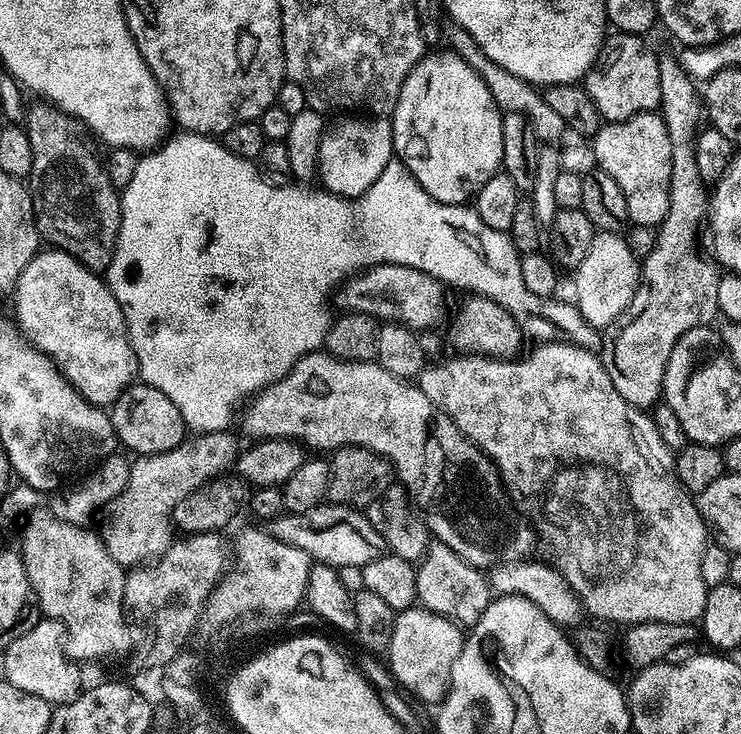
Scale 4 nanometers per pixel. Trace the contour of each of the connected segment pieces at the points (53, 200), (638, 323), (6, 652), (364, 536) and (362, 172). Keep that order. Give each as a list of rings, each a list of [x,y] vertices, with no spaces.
[[[36,102],[26,112],[26,131],[30,138],[30,150],[34,150],[34,166],[30,177],[32,205],[36,211],[36,229],[53,249],[69,252],[82,266],[97,274],[107,273],[114,258],[114,250],[120,233],[121,193],[110,182],[102,156],[96,153],[98,140],[76,117],[60,111],[47,103]]]
[[[666,56],[660,58],[659,85],[662,89],[660,115],[671,142],[670,206],[666,218],[655,229],[654,250],[643,257],[640,285],[636,287],[630,306],[603,329],[598,349],[606,374],[610,374],[610,382],[614,382],[614,390],[641,410],[651,409],[661,399],[666,362],[670,362],[678,338],[691,328],[711,325],[720,310],[718,282],[721,273],[711,259],[703,260],[696,253],[696,239],[700,228],[702,232],[710,199],[694,157],[702,102],[685,70]]]
[[[42,618],[33,628],[26,630],[22,638],[14,638],[14,642],[3,649],[2,656],[3,679],[10,686],[18,686],[18,690],[26,690],[26,694],[38,694],[38,698],[46,698],[46,702],[53,706],[65,704],[80,696],[81,665],[66,651],[66,633],[62,622]]]
[[[322,503],[314,510],[305,512],[285,512],[284,515],[267,521],[266,530],[278,542],[286,542],[286,546],[298,546],[298,550],[306,550],[317,564],[329,564],[340,569],[342,566],[358,566],[374,562],[374,558],[385,555],[384,539],[368,520],[363,511],[347,508],[341,504]]]
[[[369,115],[367,119],[344,120],[325,131],[320,147],[320,171],[318,178],[323,187],[334,196],[359,198],[364,195],[378,174],[386,170],[386,162],[394,159],[392,147],[392,121],[386,116]]]

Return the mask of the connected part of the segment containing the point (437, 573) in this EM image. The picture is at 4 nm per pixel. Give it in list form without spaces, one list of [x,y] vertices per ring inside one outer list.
[[[429,543],[428,553],[416,569],[416,598],[423,607],[455,624],[471,626],[482,618],[493,596],[488,577],[481,569],[463,560],[450,546]]]

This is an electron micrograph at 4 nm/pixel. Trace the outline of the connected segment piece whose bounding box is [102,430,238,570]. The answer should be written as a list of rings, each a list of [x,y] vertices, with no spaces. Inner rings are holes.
[[[231,431],[206,432],[185,439],[174,450],[153,456],[136,456],[126,486],[103,513],[102,535],[110,558],[124,569],[148,566],[166,554],[174,541],[172,511],[186,494],[225,473],[238,455],[236,440]],[[228,467],[228,468],[227,468]]]

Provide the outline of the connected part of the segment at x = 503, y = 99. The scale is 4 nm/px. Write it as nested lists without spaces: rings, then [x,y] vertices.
[[[454,23],[447,25],[446,44],[455,55],[461,56],[479,74],[482,82],[486,84],[486,90],[490,90],[496,105],[504,112],[517,112],[526,117],[531,122],[532,129],[536,132],[537,137],[545,145],[555,145],[557,143],[556,139],[563,132],[566,132],[564,120],[558,118],[558,114],[554,114],[554,110],[550,110],[550,106],[546,106],[543,95],[533,85],[529,84],[528,81],[510,74],[510,70],[498,66],[498,62],[486,58],[482,46],[478,46],[478,42],[474,42],[474,38],[470,38],[470,34],[466,34],[466,30],[462,30],[462,26]]]

